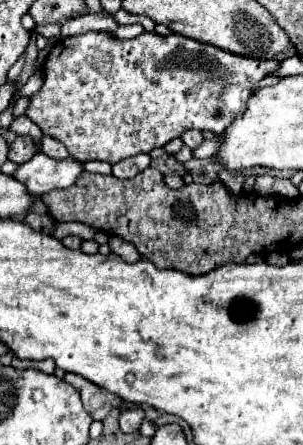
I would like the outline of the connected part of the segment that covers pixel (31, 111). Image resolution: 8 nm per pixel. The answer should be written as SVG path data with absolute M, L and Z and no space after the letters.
M84 32L84 34L76 34L70 38L60 38L56 42L56 46L52 48L50 56L46 58L44 64L44 86L30 98L30 108L26 110L26 116L36 122L40 126L40 130L56 140L60 140L72 158L78 158L80 162L88 162L88 160L104 160L110 164L116 164L124 158L142 154L142 152L150 152L154 148L166 146L170 140L180 138L186 130L210 130L214 134L220 134L222 130L226 130L226 126L230 126L240 114L244 114L246 110L246 102L250 100L250 96L254 94L254 88L258 86L258 82L270 74L276 74L276 70L280 68L278 60L258 60L258 58L250 58L250 56L240 56L240 54L232 54L228 50L216 48L212 44L204 44L180 34L170 34L170 36L160 36L154 32L142 32L140 36L132 38L132 40L118 40L106 32Z

